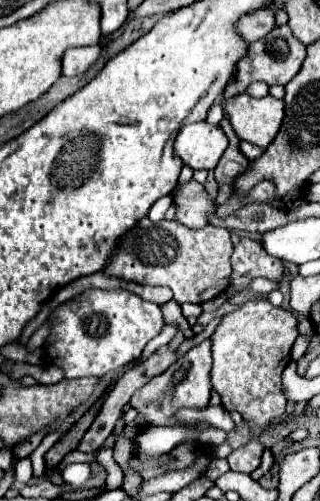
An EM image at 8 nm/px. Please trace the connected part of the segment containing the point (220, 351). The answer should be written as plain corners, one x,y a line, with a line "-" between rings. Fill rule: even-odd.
263,296
251,298
223,316
223,322
211,334
211,386
221,396
225,410
237,410
251,428
251,440
239,450
233,450
227,458
233,472
251,474
261,464
263,446
259,442
259,434
275,418
285,414
287,398
281,386
281,374
291,360
291,346
297,334
297,318
283,308
275,308

